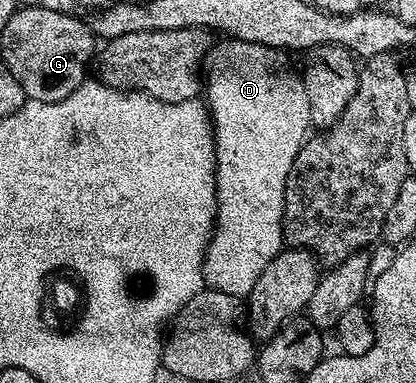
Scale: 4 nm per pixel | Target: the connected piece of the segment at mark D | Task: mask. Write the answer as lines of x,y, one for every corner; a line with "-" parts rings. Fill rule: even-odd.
232,38
226,39
224,42
226,44
218,46
217,53
215,53
215,48
203,68
203,96
207,101
209,115
213,122
213,151
217,158
217,223
213,225
213,239
209,241
209,248
205,251
205,284
217,292
245,298
248,297
251,286
255,286
259,274
263,274
263,270
267,270
267,262
271,262
271,258
275,258
283,250
281,223
285,209
285,179
299,154
301,145
310,135
311,125
305,85
300,75
293,76
288,62
285,61
286,53
284,51
265,48
262,44
248,44

